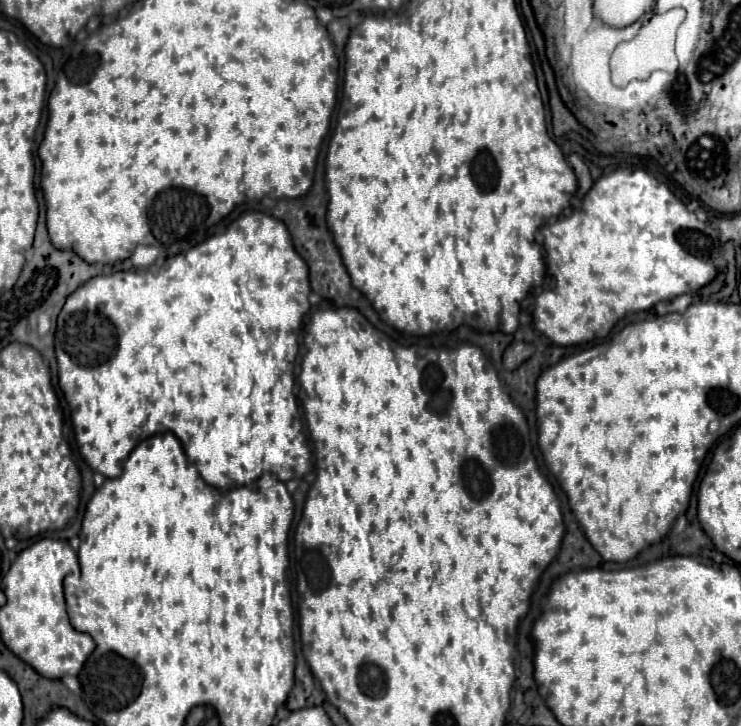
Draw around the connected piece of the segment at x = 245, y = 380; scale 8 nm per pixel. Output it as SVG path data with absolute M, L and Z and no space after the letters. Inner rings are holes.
M245 212L243 216L239 216L235 222L229 224L229 228L225 230L225 234L217 234L217 236L211 236L209 240L201 242L199 246L191 248L189 252L185 254L178 254L176 256L157 257L157 260L147 266L147 268L131 268L125 269L123 272L115 272L115 274L109 274L109 276L95 276L91 278L87 284L79 286L65 302L59 318L57 318L57 332L55 332L55 352L57 352L57 362L59 362L59 386L61 390L65 392L65 398L71 406L71 418L73 418L73 428L75 428L75 438L77 438L77 444L79 444L79 452L83 454L83 458L87 460L87 464L101 472L103 476L119 476L119 472L123 472L123 460L127 460L127 456L131 454L131 448L135 448L135 444L139 444L139 440L147 440L147 436L153 436L153 434L159 434L159 432L173 432L179 442L183 444L183 450L187 452L187 458L195 464L195 468L199 468L199 474L203 476L203 480L207 480L207 484L219 488L219 490L231 490L231 488L239 488L239 484L249 484L251 480L259 480L259 476L279 476L279 480L283 482L289 482L293 478L301 480L305 478L309 472L311 472L311 450L309 450L309 440L307 436L303 434L303 422L299 416L299 406L297 406L297 398L293 394L293 382L295 382L295 376L293 376L293 366L295 366L295 358L299 354L299 336L301 336L301 326L303 326L303 316L309 312L311 304L309 304L309 294L311 294L311 286L309 286L309 268L305 264L305 260L295 252L293 244L291 244L291 236L289 236L289 230L287 226L273 218L273 216L267 216L263 212Z

